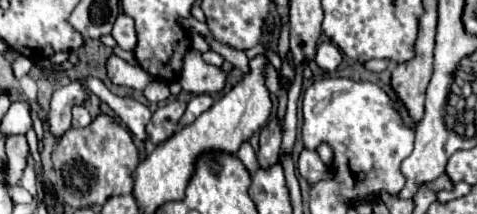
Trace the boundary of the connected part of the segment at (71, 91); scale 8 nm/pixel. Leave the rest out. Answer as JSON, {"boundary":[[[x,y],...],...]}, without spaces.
{"boundary":[[[71,82],[69,86],[57,88],[53,92],[51,108],[47,114],[47,126],[51,136],[61,138],[61,134],[71,128],[71,106],[77,102],[77,98],[85,98],[85,90],[79,82]]]}

